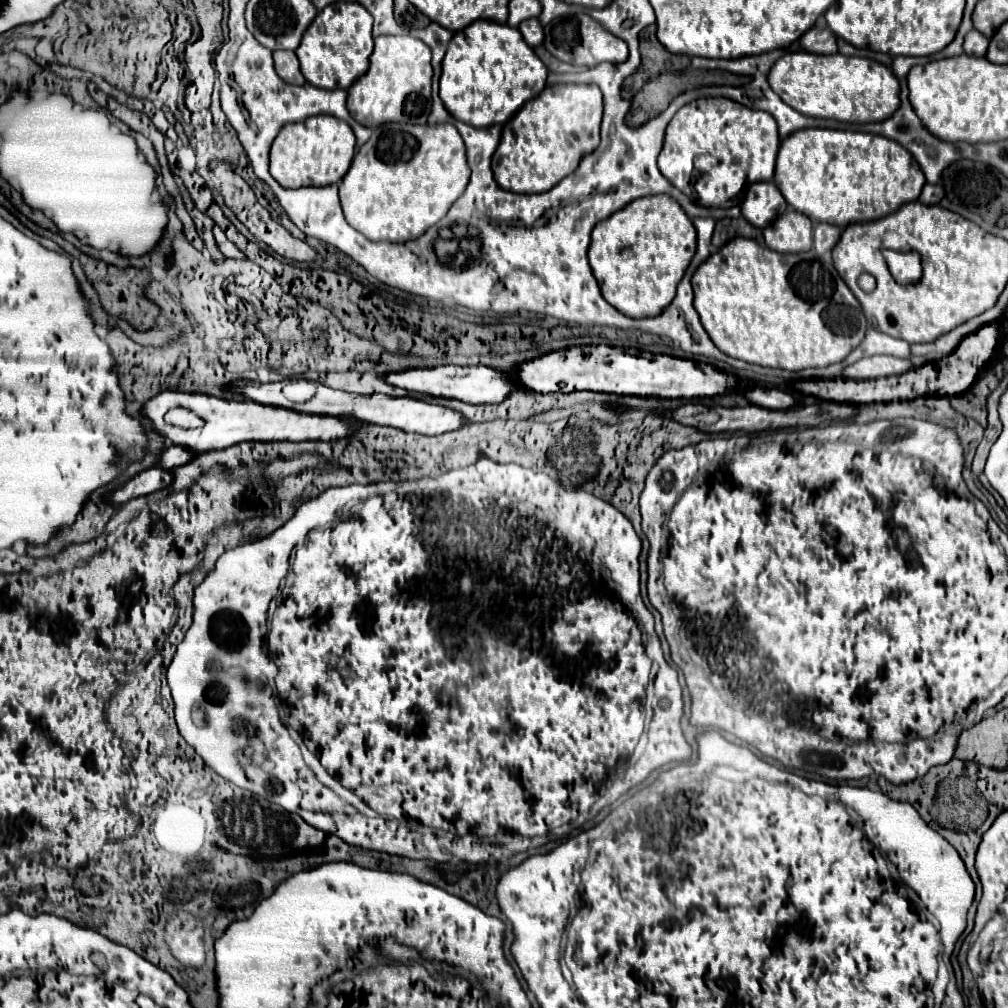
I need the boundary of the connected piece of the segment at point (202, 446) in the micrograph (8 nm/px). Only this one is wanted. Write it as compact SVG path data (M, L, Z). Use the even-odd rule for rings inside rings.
M162 391L148 405L140 411L152 423L152 431L162 439L172 441L172 445L180 445L184 449L192 449L192 453L212 451L212 449L226 449L230 445L242 441L336 441L350 433L348 423L342 417L328 417L328 415L306 415L278 407L258 405L254 401L226 401L208 395L190 395L178 391ZM184 407L204 419L204 425L198 429L176 429L164 425L164 415L174 409Z

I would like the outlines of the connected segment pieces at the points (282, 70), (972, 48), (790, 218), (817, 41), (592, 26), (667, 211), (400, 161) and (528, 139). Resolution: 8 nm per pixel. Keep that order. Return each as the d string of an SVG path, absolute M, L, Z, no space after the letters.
M274 51L274 67L276 73L286 81L286 83L296 83L304 85L306 79L300 71L300 63L294 51Z
M972 29L972 31L966 35L966 41L964 41L964 51L966 51L968 55L984 57L984 55L986 55L986 49L988 49L988 39L986 39L980 31Z
M786 211L764 229L764 241L778 253L800 253L812 247L812 219L804 213Z
M814 27L800 39L802 47L810 53L836 53L836 37L830 29Z
M576 13L570 17L560 17L544 27L546 39L544 47L560 61L580 65L580 67L596 67L598 63L610 61L610 63L622 63L628 59L628 45L620 39L608 33L598 21L594 21L586 13Z
M668 195L640 197L628 207L612 213L608 219L600 221L592 231L592 241L588 249L588 259L594 277L602 289L602 297L616 307L620 313L632 319L658 315L676 295L676 285L682 279L692 255L696 251L696 229L690 217L680 209L680 205Z
M384 123L380 127L376 127L372 131L372 137L358 149L358 153L354 155L354 161L350 165L350 171L346 173L346 177L342 179L344 183L340 183L340 203L342 203L342 211L346 221L360 231L366 239L370 241L390 241L390 243L404 243L408 239L416 239L422 233L426 233L428 227L436 225L446 211L450 209L450 205L456 201L456 197L460 197L468 185L470 179L470 167L466 161L466 149L464 149L464 141L460 137L460 133L456 131L454 125L412 125L412 123Z
M592 83L548 85L504 125L500 145L492 157L494 179L514 193L544 193L574 173L586 153L600 145L602 93Z

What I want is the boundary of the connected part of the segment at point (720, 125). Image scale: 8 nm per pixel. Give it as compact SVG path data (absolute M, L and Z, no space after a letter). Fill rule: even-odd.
M702 97L684 105L666 129L666 141L658 157L658 167L666 179L700 205L732 207L744 201L746 189L756 181L772 181L778 153L778 127L770 113L748 109L726 97Z

